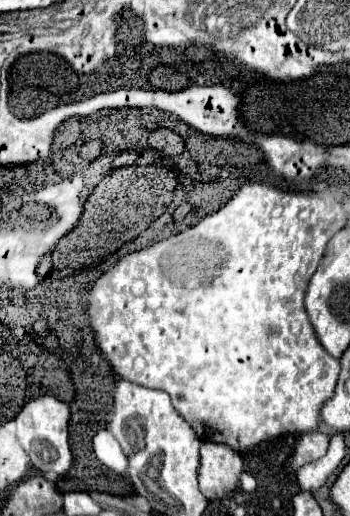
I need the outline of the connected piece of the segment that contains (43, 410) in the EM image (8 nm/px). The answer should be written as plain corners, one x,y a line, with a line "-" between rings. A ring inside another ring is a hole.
52,395
36,397
28,403
24,403
22,411
16,415
18,425
18,441
26,449
26,453
32,459
32,465
40,469
42,473
54,471
58,475
64,475
70,471
73,464
73,456
69,444
69,421
71,417
70,406

